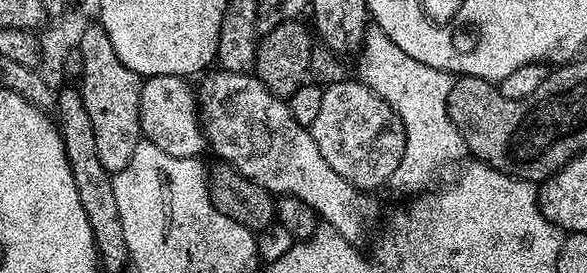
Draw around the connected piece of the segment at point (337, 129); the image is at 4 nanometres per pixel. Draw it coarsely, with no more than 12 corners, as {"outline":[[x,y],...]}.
{"outline":[[364,82],[323,90],[309,128],[331,171],[377,191],[405,132]]}

